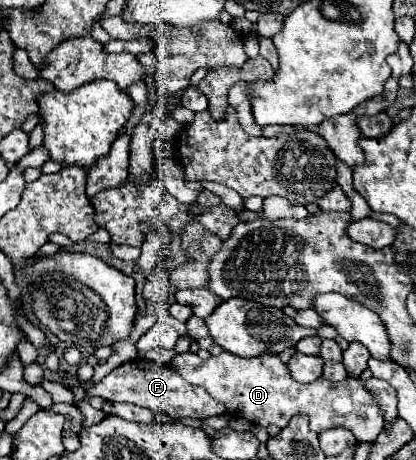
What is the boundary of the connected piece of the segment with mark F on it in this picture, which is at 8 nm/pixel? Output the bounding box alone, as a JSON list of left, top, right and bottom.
[83,358,225,418]

